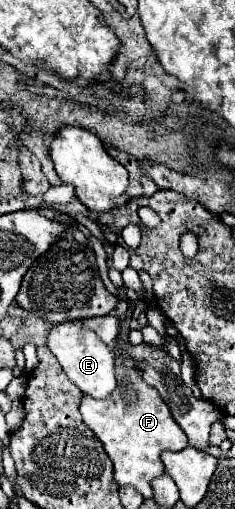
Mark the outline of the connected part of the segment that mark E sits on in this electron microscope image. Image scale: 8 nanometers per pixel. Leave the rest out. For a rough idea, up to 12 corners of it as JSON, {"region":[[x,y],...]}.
{"region":[[79,321],[55,325],[47,347],[85,395],[115,391],[115,357]]}

